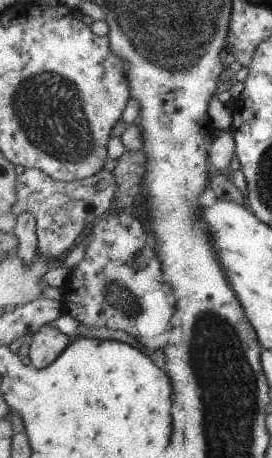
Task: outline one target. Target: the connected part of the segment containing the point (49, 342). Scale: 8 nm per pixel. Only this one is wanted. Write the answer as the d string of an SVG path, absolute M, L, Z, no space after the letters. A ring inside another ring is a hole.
M46 325L34 334L30 346L31 366L46 369L56 362L72 343L70 336L62 334L58 328Z

